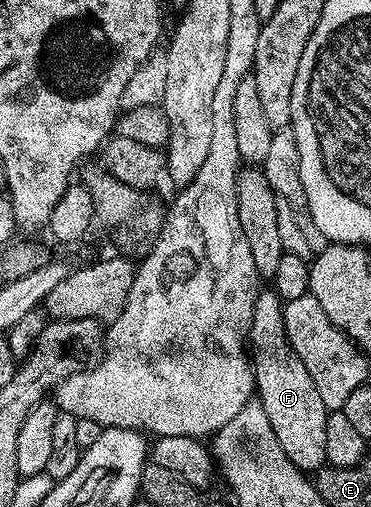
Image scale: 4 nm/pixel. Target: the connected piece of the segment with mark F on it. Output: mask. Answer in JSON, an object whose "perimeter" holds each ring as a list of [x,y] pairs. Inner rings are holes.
{"perimeter":[[[260,289],[253,304],[253,324],[249,335],[249,357],[255,372],[255,394],[265,408],[273,436],[285,456],[297,469],[314,472],[328,465],[325,456],[325,420],[329,411],[321,401],[313,376],[301,364],[301,356],[293,352],[285,332],[283,299],[274,289]]]}

